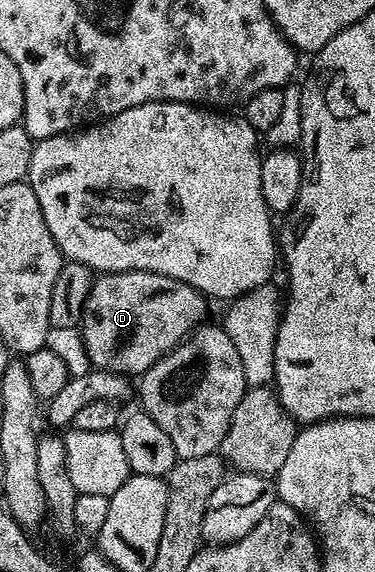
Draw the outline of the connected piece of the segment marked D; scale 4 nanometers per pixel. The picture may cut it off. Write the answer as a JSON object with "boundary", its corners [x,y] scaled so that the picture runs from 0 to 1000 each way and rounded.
{"boundary":[[[336,474],[333,477],[280,477],[245,493],[245,507],[229,523],[219,558],[208,570],[237,640],[248,645],[280,645],[296,652],[371,656],[421,635],[421,628],[469,608],[515,575],[547,566],[557,521],[517,502],[443,481],[392,477],[389,474]]]}

